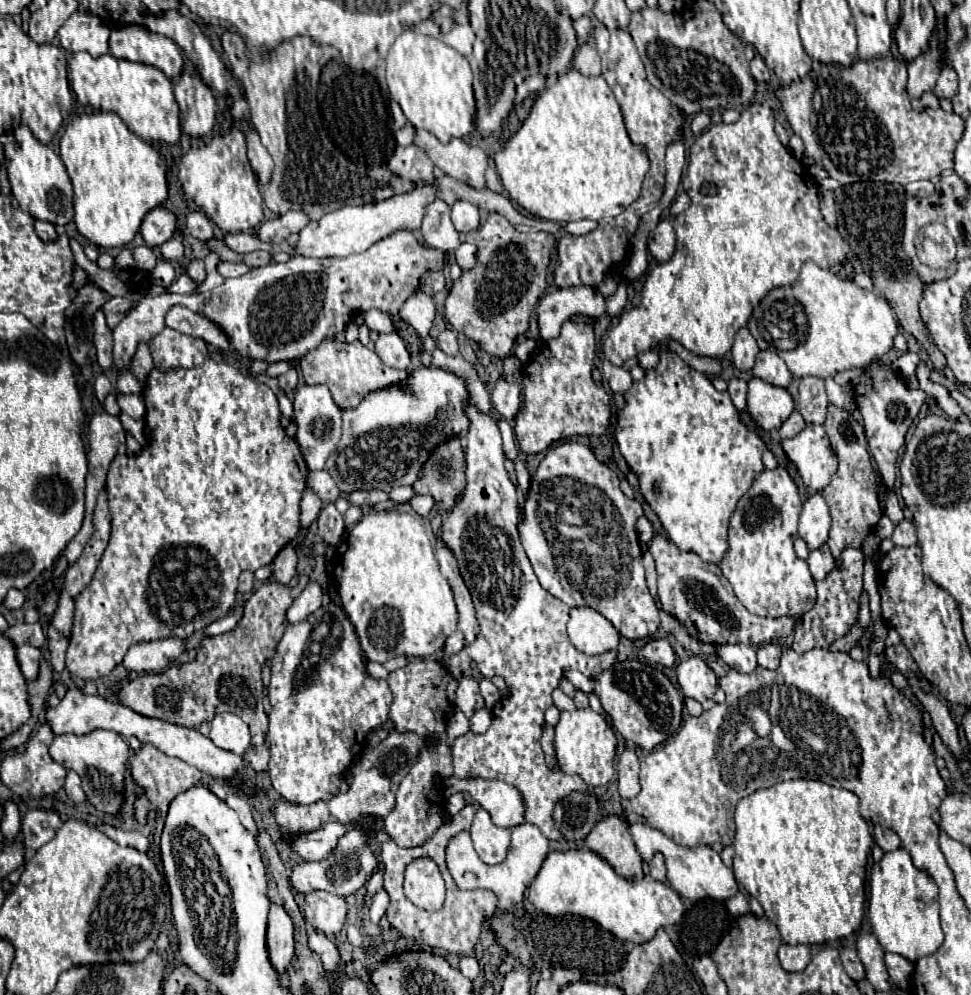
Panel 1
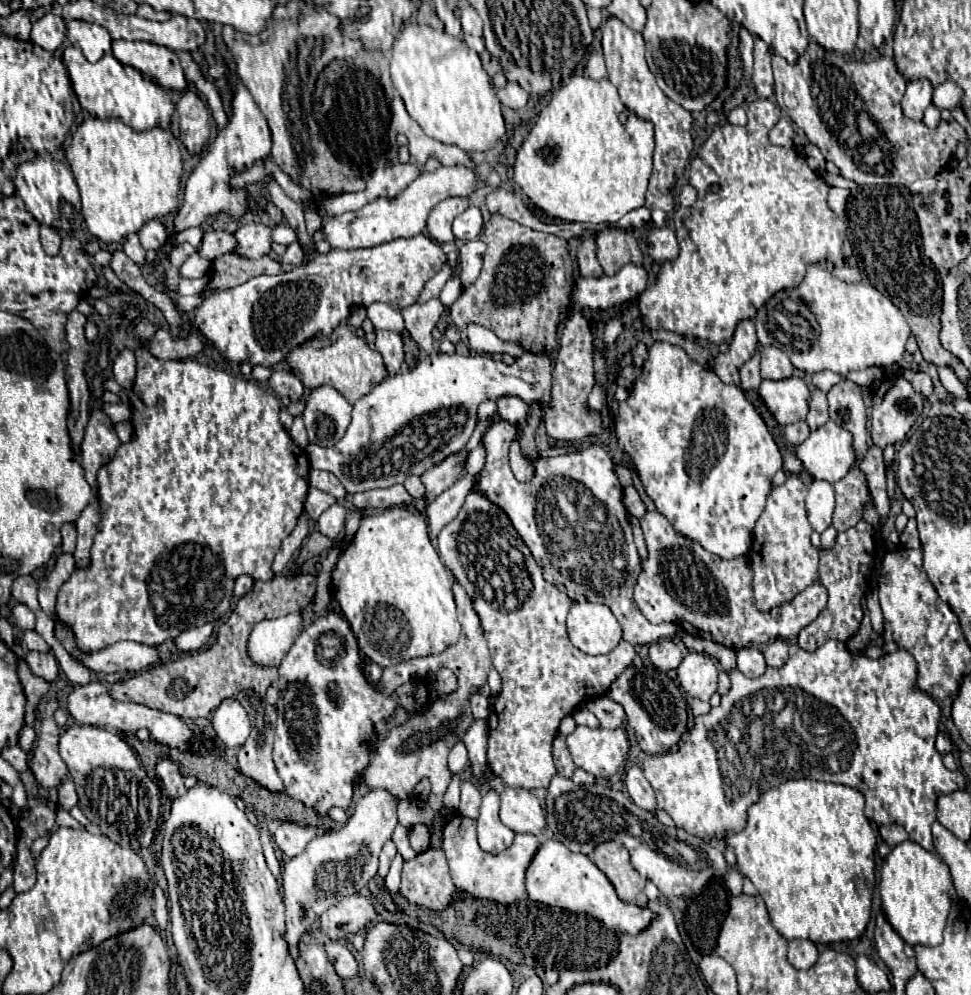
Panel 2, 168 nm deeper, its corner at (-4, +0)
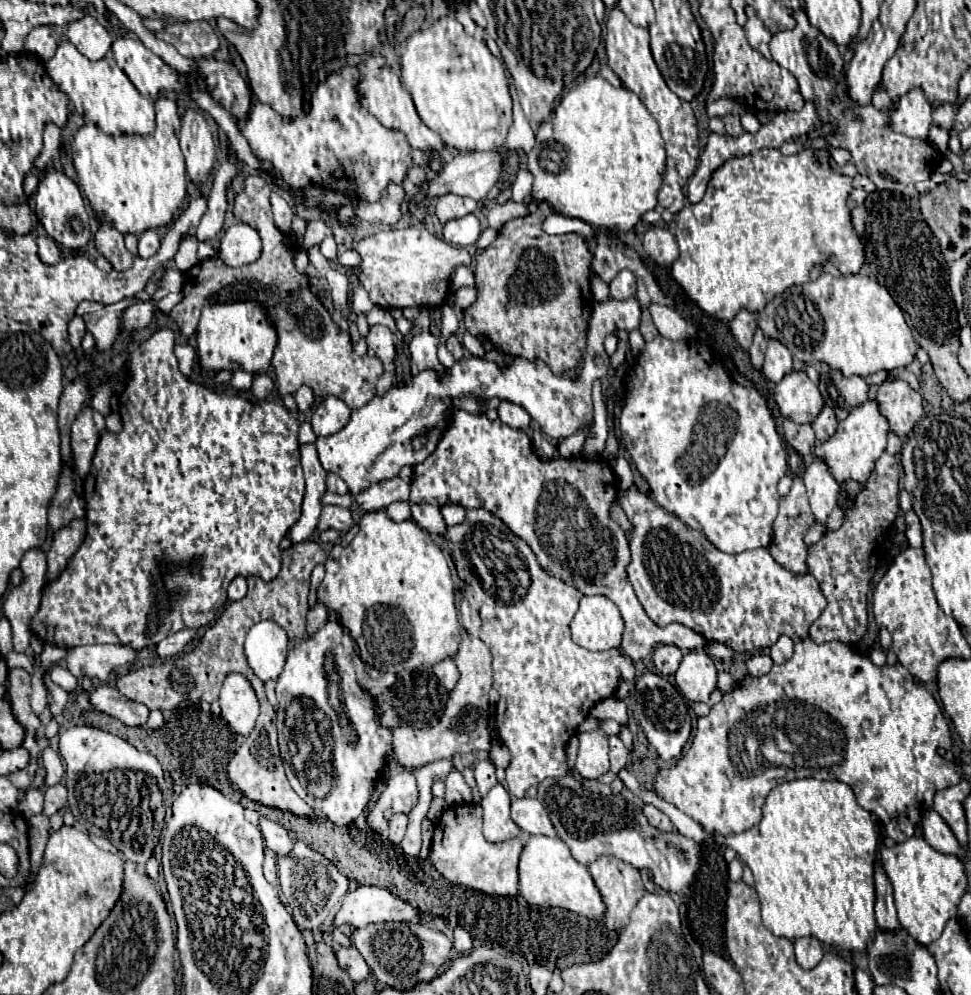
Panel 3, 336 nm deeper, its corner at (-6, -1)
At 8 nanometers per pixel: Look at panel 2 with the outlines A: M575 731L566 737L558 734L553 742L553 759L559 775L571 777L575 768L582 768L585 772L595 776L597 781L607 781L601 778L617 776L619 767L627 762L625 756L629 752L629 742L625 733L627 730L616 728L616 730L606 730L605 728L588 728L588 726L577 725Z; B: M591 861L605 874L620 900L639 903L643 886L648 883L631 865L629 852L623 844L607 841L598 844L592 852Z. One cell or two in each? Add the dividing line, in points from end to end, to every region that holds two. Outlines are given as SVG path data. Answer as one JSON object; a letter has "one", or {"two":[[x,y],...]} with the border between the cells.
{"A":{"two":[[566,737],[566,746],[576,767]]},"B":"one"}

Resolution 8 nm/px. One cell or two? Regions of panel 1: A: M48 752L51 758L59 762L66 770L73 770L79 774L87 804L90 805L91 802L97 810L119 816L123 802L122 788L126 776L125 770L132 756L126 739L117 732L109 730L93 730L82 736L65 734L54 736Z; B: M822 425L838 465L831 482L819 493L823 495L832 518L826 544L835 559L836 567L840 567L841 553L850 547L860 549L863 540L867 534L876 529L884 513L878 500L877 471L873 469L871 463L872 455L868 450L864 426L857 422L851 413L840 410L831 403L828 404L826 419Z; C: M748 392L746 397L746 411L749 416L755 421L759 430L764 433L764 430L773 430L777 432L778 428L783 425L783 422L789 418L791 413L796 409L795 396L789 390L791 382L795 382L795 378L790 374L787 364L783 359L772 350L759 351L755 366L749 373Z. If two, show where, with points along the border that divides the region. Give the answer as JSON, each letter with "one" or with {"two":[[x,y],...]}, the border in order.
{"A":"one","B":"one","C":{"two":[[749,376],[754,375],[768,383],[788,389]]}}

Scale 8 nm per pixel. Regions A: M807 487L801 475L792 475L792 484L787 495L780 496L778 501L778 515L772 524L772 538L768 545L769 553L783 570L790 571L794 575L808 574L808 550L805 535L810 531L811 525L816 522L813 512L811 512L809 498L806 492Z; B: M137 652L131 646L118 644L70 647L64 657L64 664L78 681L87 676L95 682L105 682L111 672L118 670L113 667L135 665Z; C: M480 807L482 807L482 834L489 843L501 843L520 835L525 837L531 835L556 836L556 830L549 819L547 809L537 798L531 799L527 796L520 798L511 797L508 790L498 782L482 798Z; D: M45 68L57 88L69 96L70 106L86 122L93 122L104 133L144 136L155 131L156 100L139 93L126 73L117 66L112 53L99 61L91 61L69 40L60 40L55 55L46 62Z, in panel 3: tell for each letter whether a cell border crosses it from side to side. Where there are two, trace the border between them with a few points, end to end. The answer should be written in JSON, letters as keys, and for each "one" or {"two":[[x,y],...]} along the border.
{"A":"one","B":"one","C":{"two":[[512,797],[509,805],[509,815],[522,834]]},"D":"one"}

